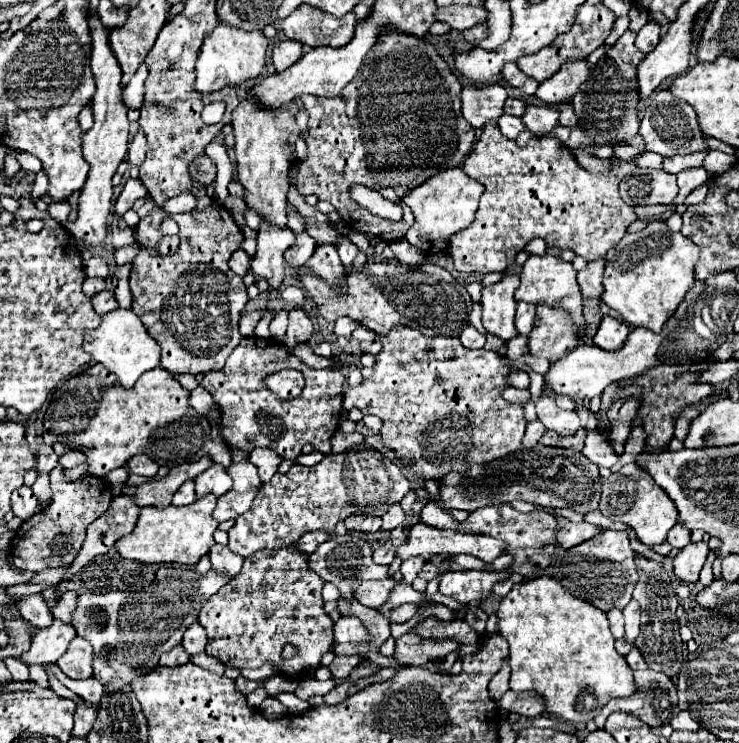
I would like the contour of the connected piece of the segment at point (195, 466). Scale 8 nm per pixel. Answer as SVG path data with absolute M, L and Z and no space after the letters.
M203 457L201 461L197 463L183 463L183 465L177 465L169 471L167 477L163 479L153 479L153 481L147 481L143 485L137 485L137 491L133 493L133 501L137 507L145 507L145 505L151 505L151 507L167 507L171 505L171 499L175 495L175 491L189 479L195 479L199 473L203 473L211 463L209 457Z

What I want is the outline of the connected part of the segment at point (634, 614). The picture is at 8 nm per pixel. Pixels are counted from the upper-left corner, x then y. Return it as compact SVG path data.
M631 599L629 605L623 609L623 615L625 615L625 639L633 643L635 637L639 635L639 603Z

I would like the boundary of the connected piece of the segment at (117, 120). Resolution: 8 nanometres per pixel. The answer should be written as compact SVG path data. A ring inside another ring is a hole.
M91 5L87 7L87 21L93 37L93 55L91 55L91 69L97 83L97 93L91 99L93 111L93 127L83 135L83 157L91 165L89 177L81 189L79 197L79 215L77 221L67 223L67 231L73 233L77 239L89 241L93 247L99 247L99 241L107 237L107 217L111 213L111 199L113 187L111 177L115 175L117 167L123 163L127 153L127 139L129 139L129 119L127 119L127 105L121 99L121 67L109 47L109 27L101 23L97 15L91 13Z

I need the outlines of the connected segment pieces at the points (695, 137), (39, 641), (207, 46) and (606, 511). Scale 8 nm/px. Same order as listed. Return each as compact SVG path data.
M667 89L659 91L655 95L653 105L649 105L645 109L645 117L641 119L639 135L641 135L647 151L659 153L663 157L685 155L685 153L695 153L695 151L707 149L705 147L705 139L703 139L703 135L699 131L699 123L697 123L693 107L689 107L685 101L673 97Z
M53 619L49 627L35 631L31 639L31 649L25 651L19 661L23 661L25 665L57 663L57 659L65 653L69 641L75 637L77 633L71 625L63 625L59 619Z
M219 23L213 33L207 35L199 59L197 59L197 79L193 89L199 93L215 93L223 87L239 87L241 83L247 83L251 79L257 79L265 65L265 51L267 51L267 39L263 33L251 31L237 31L235 27L225 27Z
M635 463L621 467L603 481L599 511L605 517L629 525L637 539L649 547L663 543L667 531L677 523L677 509L673 507L673 501L665 495L665 491L661 491L661 487L653 483L653 479L649 479L649 475L645 475L645 471L641 471L641 467L635 467Z

